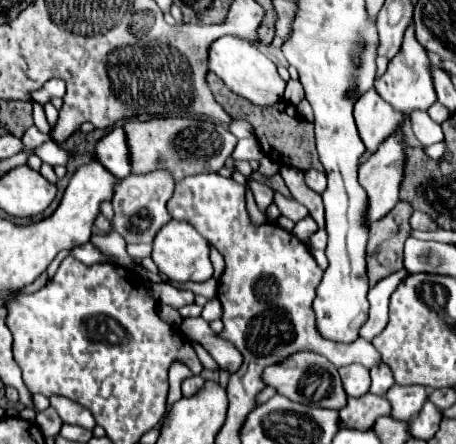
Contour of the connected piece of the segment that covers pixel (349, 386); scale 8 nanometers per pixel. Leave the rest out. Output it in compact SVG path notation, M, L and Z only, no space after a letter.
M346 365L338 369L344 391L348 397L362 397L370 387L370 373L362 365Z

